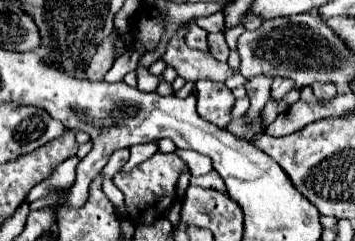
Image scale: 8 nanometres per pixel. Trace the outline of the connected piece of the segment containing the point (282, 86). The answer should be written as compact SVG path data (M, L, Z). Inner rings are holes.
M275 79L273 81L273 85L271 85L271 99L275 99L275 101L283 101L283 97L293 89L295 85L291 85L291 81L287 81L287 79Z

